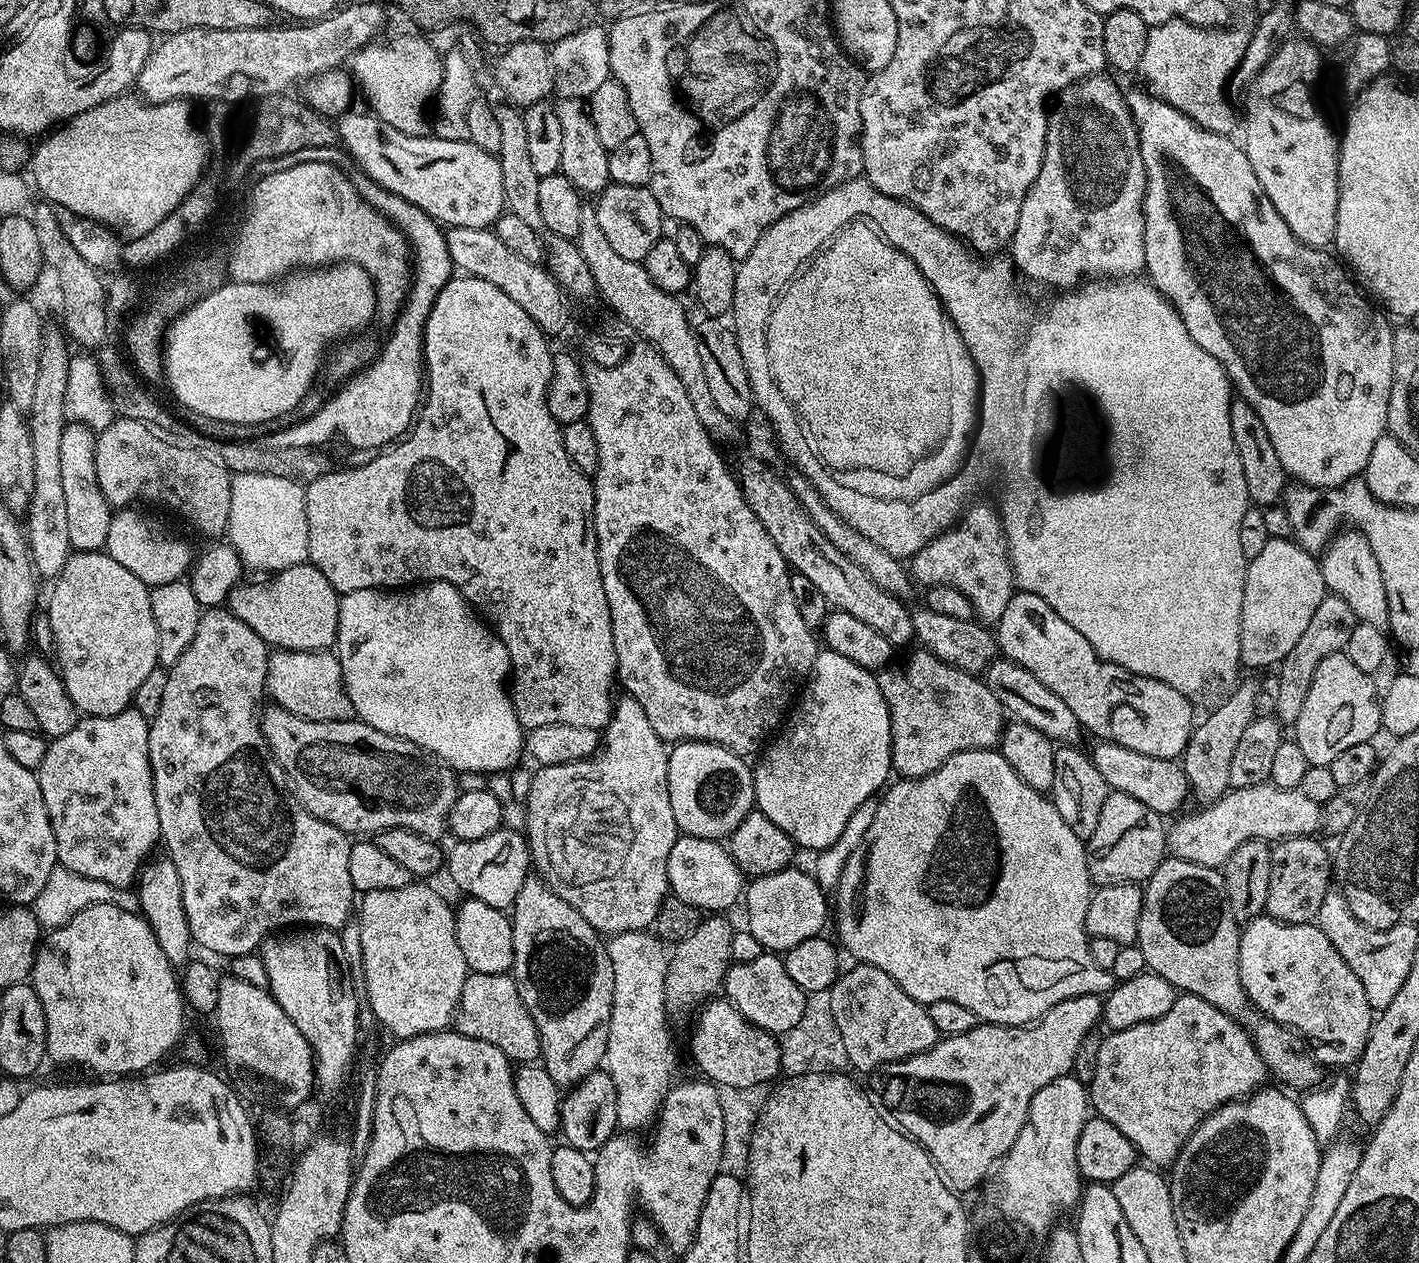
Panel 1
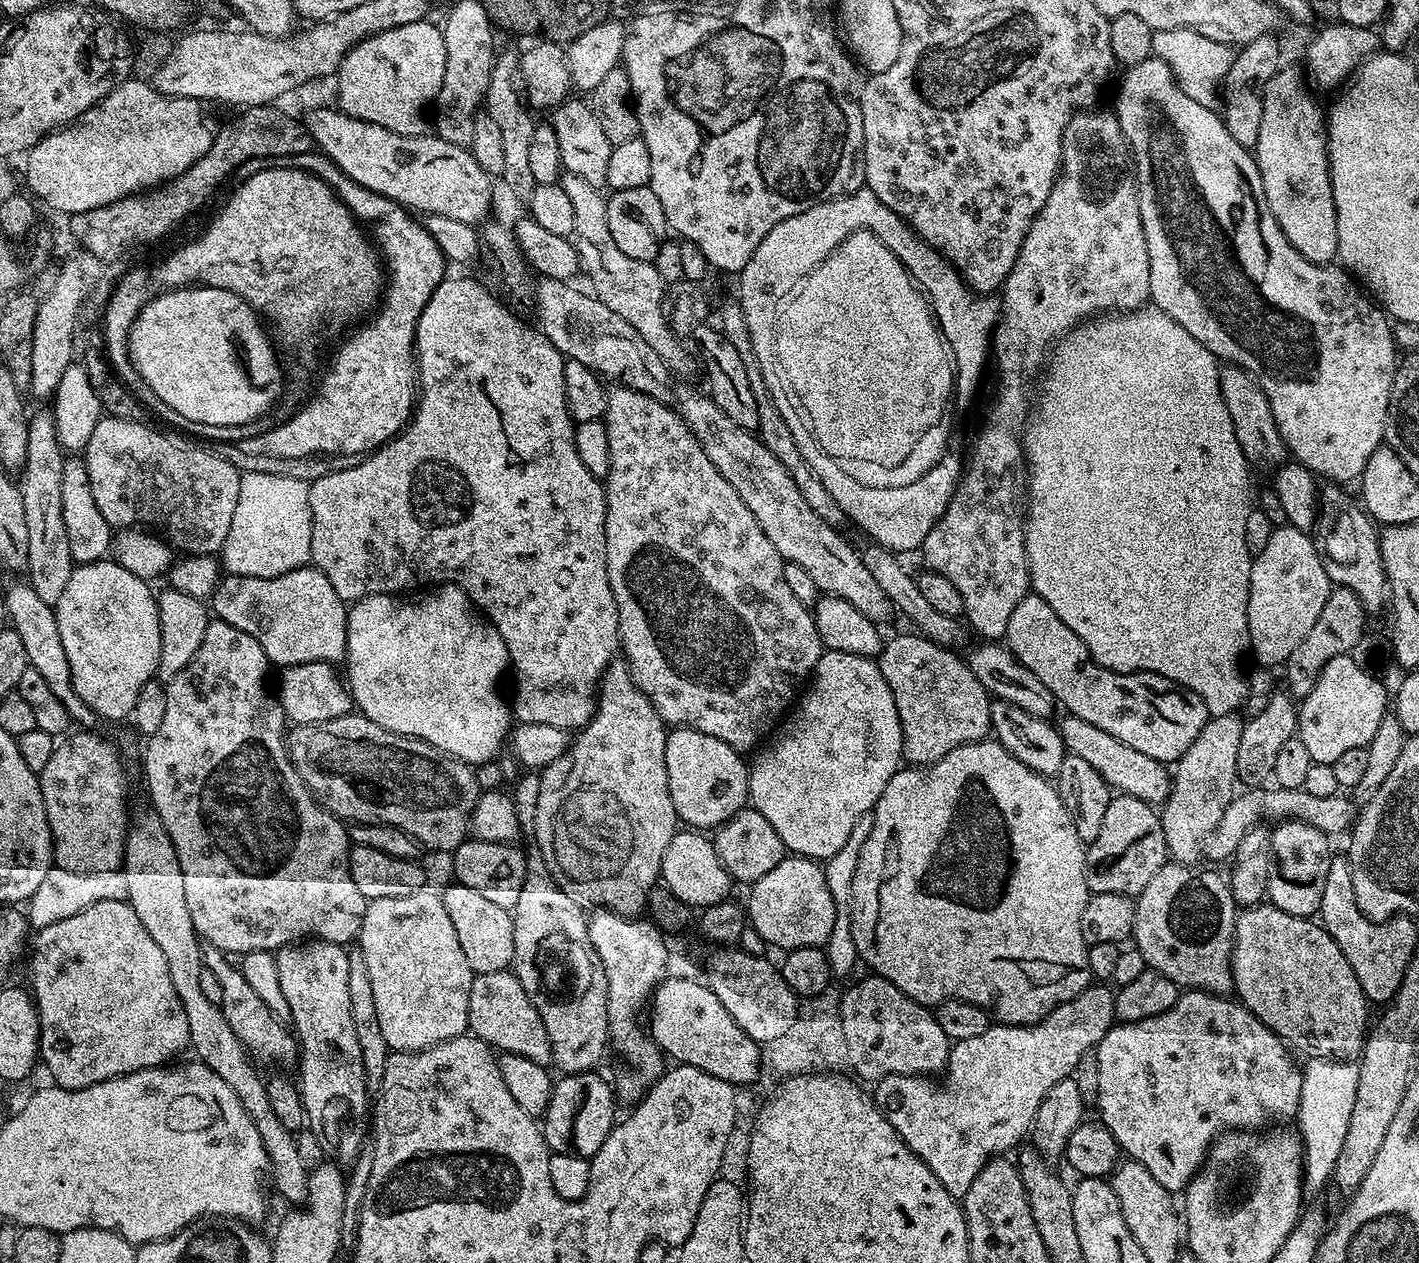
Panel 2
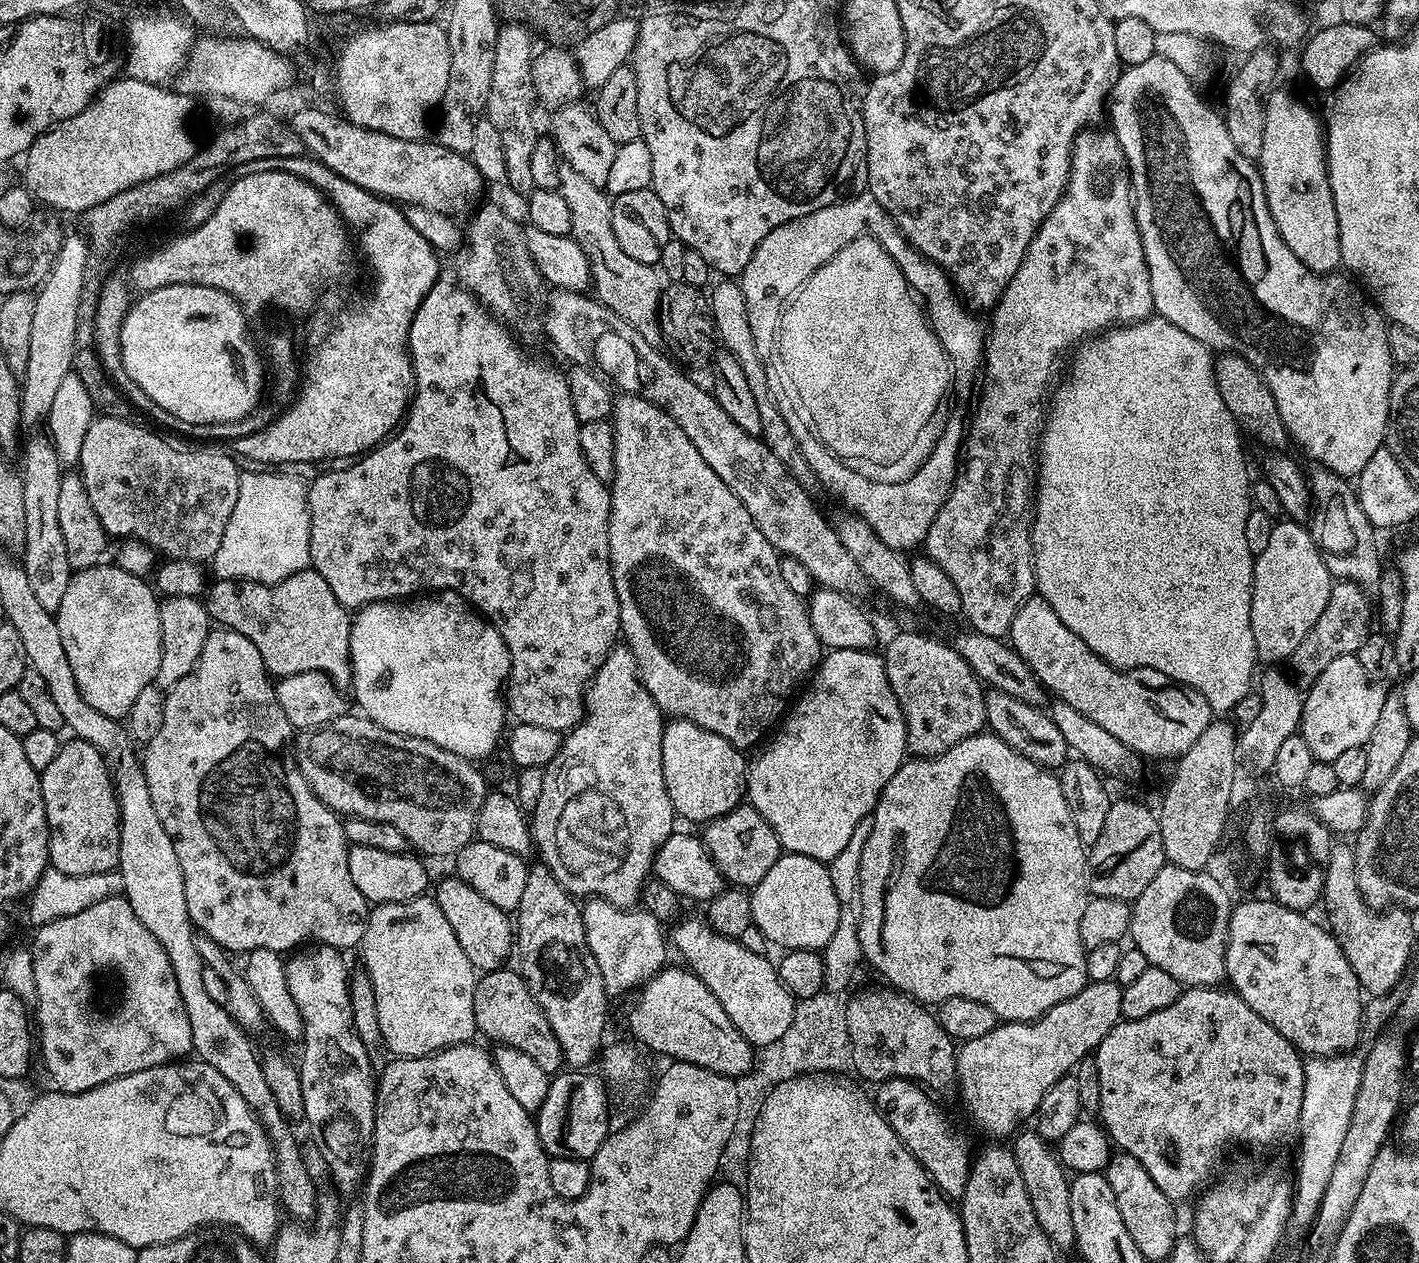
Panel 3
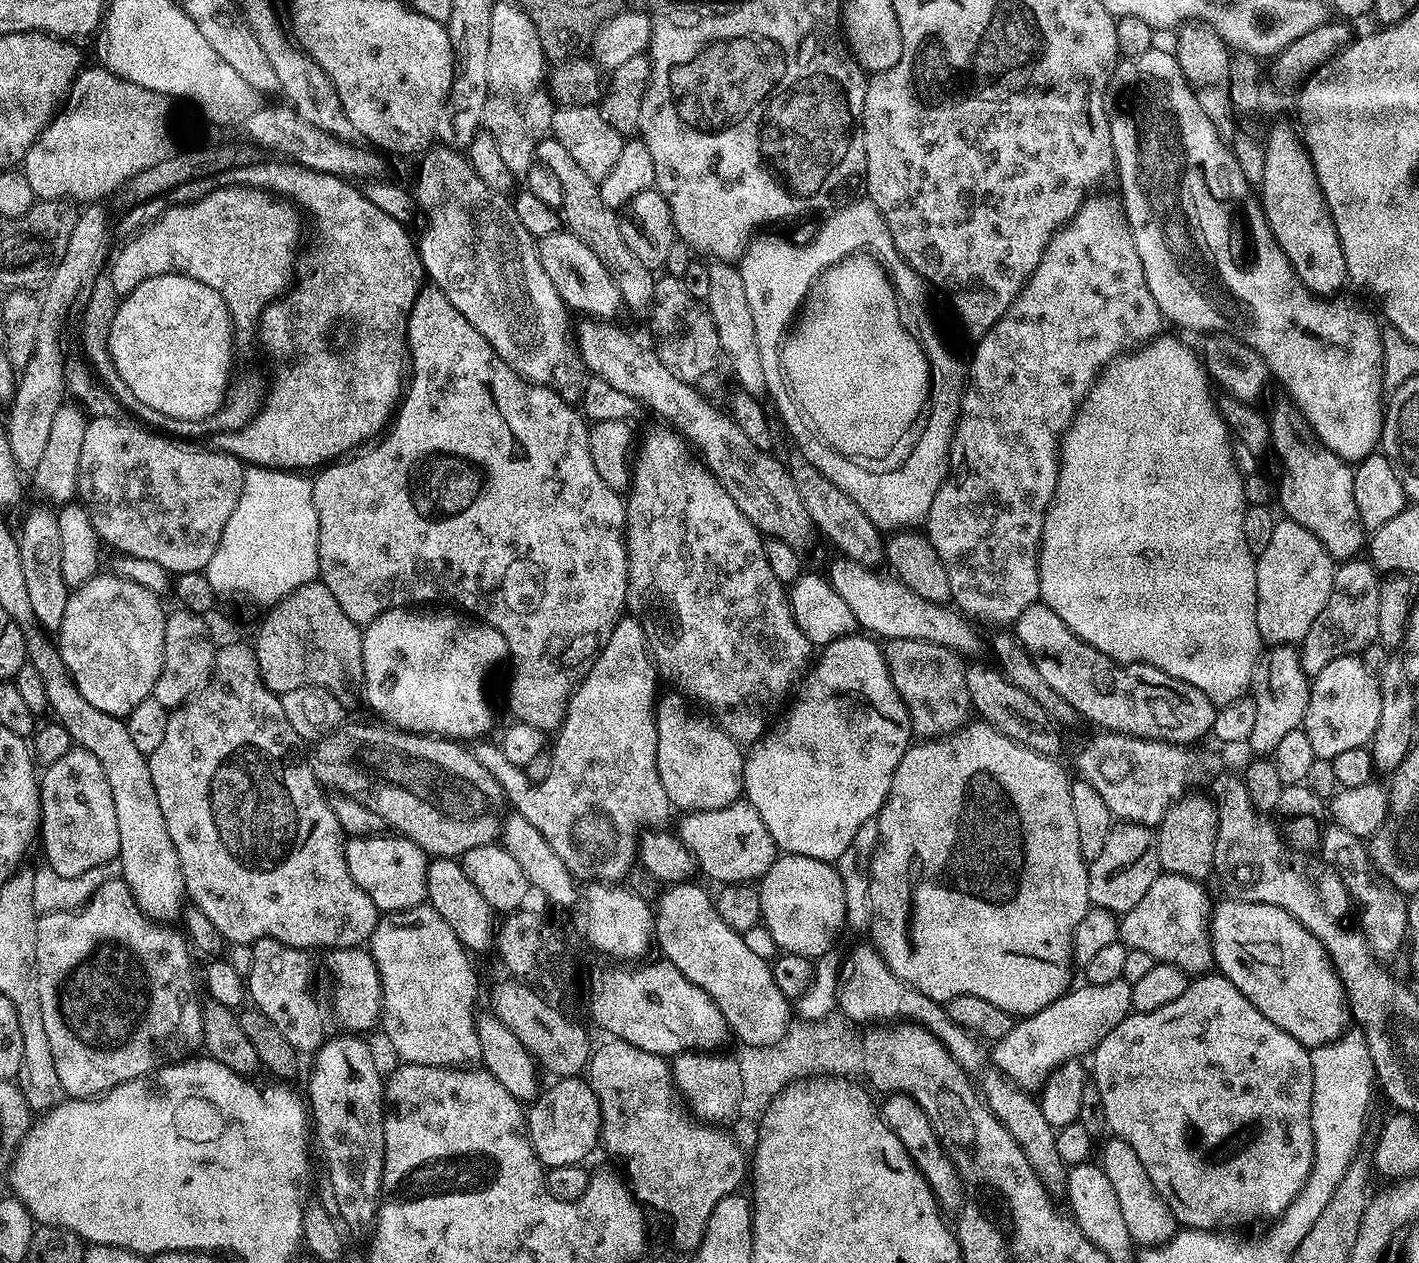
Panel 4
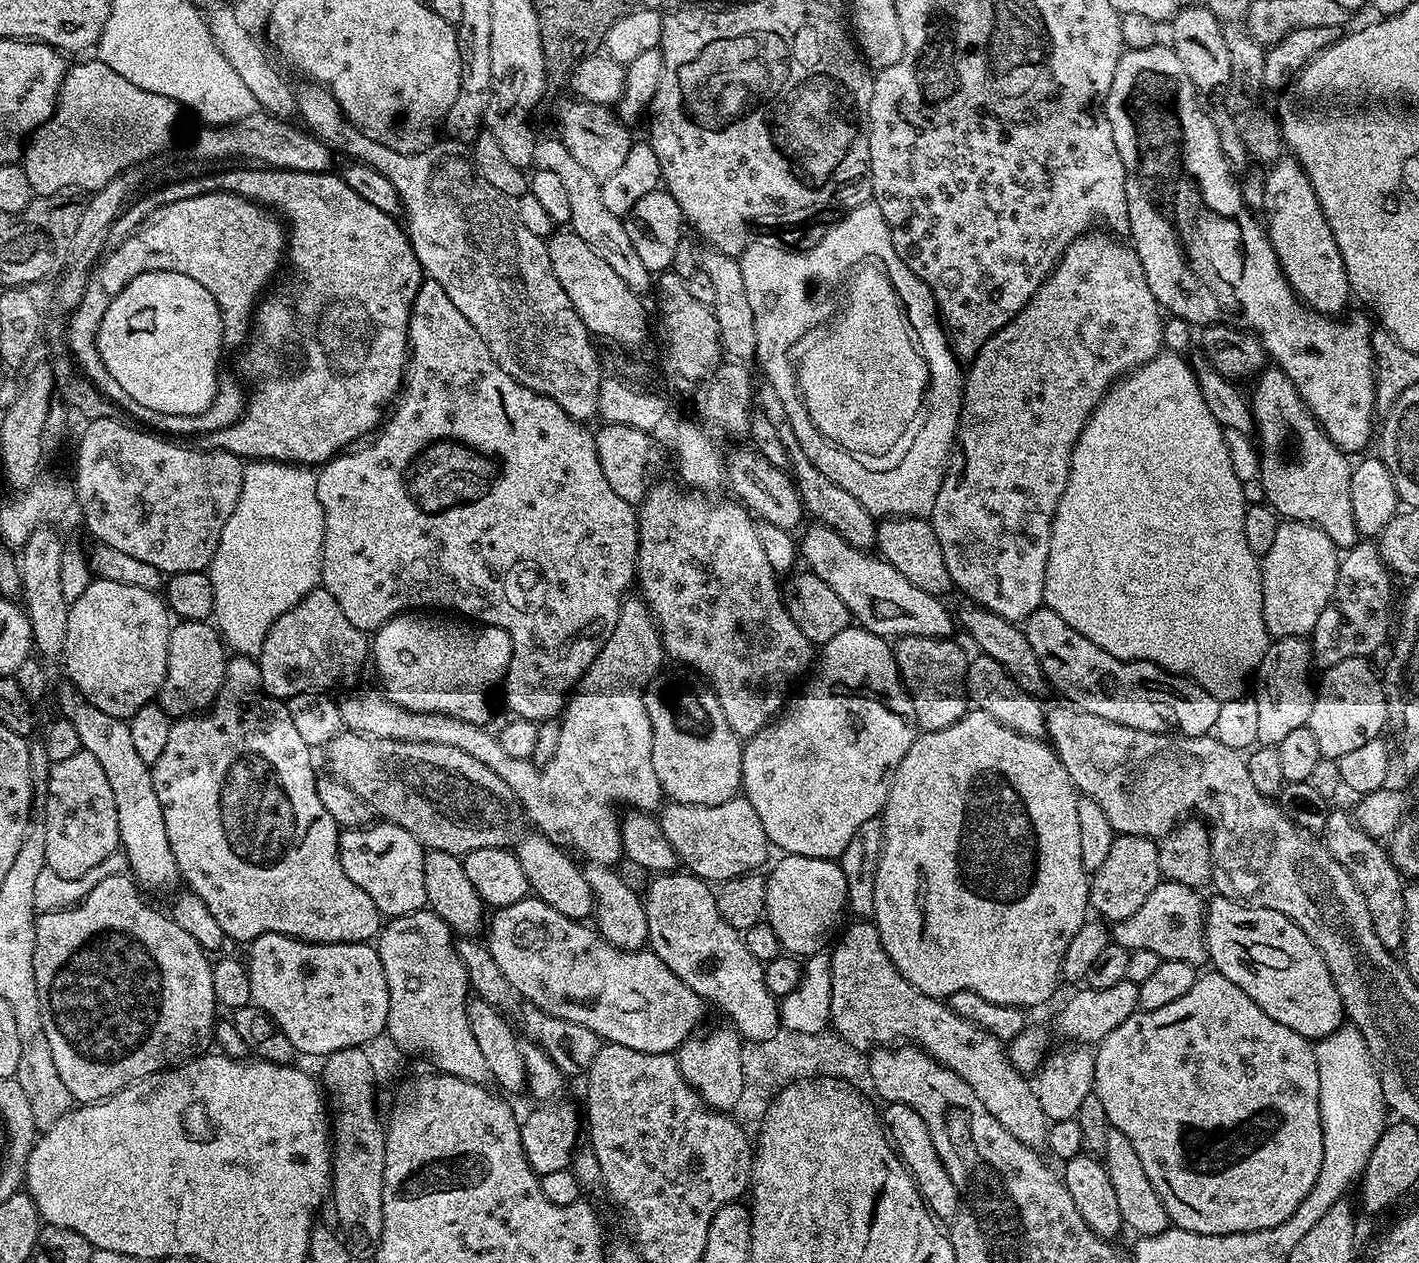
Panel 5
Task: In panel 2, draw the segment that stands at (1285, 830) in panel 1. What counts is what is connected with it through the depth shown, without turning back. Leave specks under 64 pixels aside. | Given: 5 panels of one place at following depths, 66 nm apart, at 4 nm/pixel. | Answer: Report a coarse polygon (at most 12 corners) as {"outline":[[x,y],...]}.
{"outline":[[1252,786],[1232,797],[1206,856],[1227,861],[1251,828],[1304,820],[1347,833],[1358,815],[1344,794]]}

